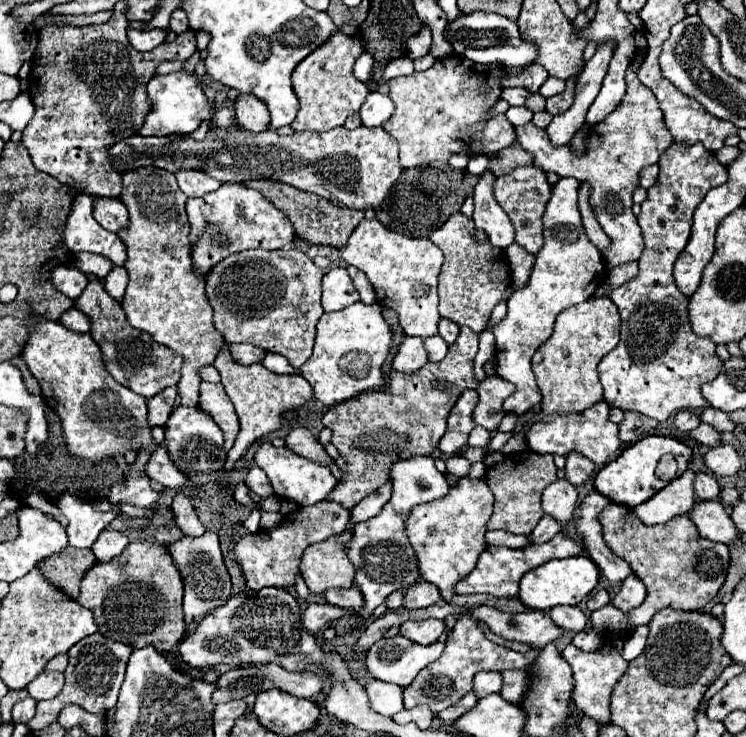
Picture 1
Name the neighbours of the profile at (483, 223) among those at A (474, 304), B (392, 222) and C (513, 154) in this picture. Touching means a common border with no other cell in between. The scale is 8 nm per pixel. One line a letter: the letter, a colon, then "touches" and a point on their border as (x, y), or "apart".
A: touches (493, 247)
B: touches (475, 185)
C: touches (492, 172)

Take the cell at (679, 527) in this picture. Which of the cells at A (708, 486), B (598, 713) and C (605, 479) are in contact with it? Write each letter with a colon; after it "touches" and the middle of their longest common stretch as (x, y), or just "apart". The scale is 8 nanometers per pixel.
A: apart
B: touches (617, 628)
C: touches (621, 504)

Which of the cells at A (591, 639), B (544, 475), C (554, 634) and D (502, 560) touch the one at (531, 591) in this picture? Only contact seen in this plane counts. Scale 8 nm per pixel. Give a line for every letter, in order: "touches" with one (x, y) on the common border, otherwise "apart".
A: apart
B: apart
C: touches (538, 609)
D: touches (541, 565)

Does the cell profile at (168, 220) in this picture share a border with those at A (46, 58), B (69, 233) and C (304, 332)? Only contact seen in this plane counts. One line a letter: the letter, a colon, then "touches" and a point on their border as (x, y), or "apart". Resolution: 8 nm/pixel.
A: touches (121, 184)
B: touches (125, 247)
C: touches (212, 311)

